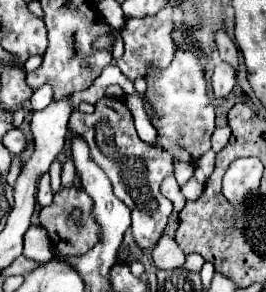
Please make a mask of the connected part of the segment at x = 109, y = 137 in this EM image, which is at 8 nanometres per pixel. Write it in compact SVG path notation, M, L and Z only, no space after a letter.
M100 98L92 114L82 114L76 110L70 116L70 132L80 134L88 142L90 154L108 174L114 194L132 210L132 234L136 244L142 248L152 248L160 240L160 234L168 224L168 214L172 212L172 202L160 194L162 180L174 170L172 156L166 150L138 138L132 114L120 98Z

